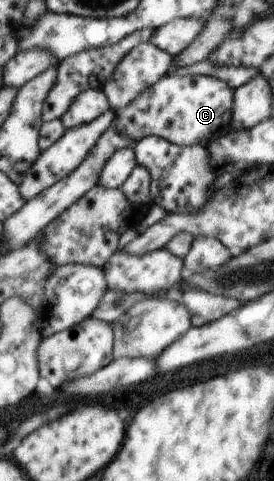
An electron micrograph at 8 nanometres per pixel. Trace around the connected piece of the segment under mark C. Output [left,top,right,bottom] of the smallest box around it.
[112,71,233,147]

